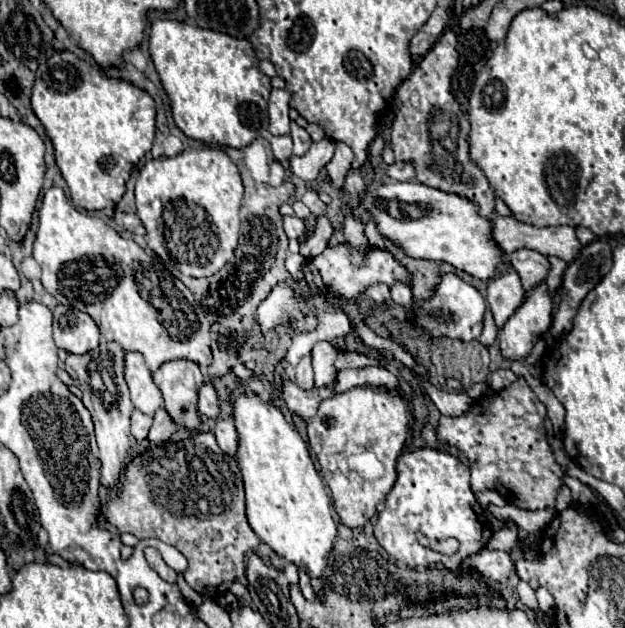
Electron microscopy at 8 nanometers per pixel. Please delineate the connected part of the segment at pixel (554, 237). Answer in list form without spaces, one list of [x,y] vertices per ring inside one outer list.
[[[494,217],[494,239],[506,255],[516,249],[534,249],[542,255],[556,255],[572,261],[582,249],[574,227],[534,227],[514,217]]]

